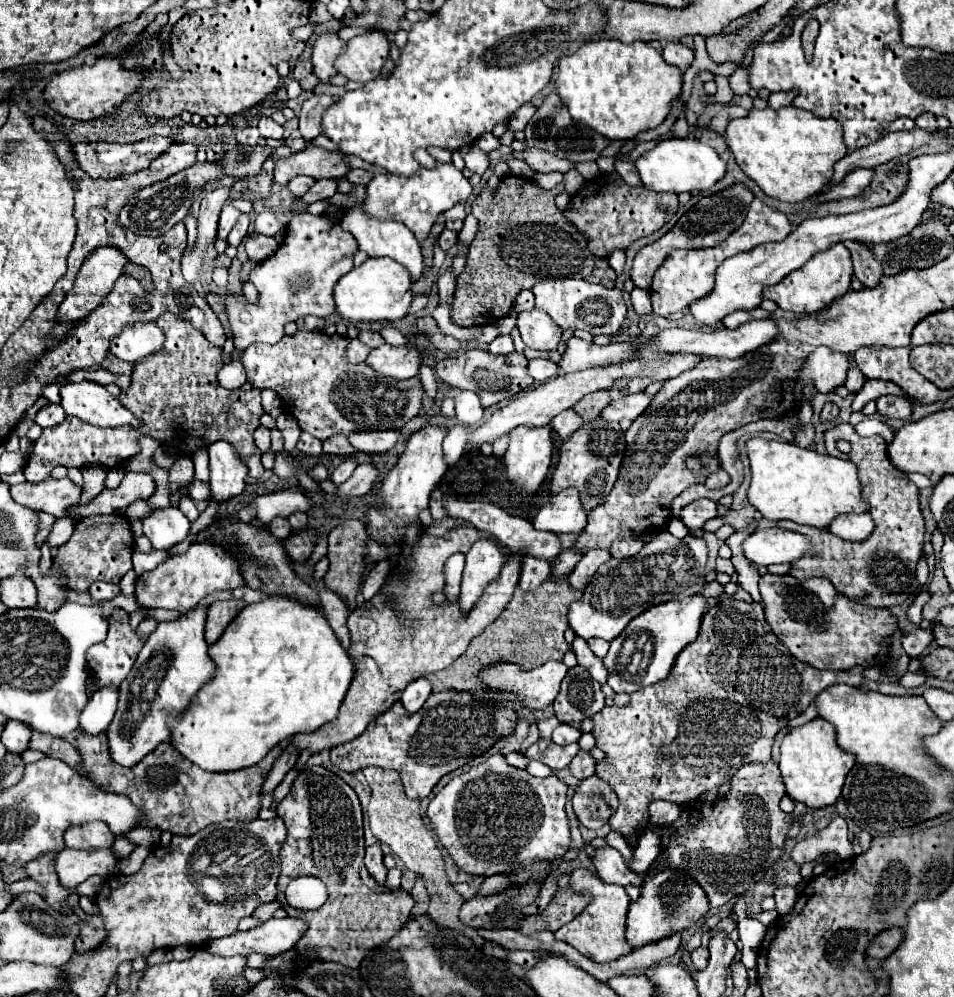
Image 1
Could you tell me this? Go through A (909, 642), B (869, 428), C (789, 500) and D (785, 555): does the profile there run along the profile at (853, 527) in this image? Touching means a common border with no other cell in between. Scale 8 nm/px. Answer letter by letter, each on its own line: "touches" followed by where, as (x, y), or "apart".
A: apart
B: apart
C: touches (845, 513)
D: apart

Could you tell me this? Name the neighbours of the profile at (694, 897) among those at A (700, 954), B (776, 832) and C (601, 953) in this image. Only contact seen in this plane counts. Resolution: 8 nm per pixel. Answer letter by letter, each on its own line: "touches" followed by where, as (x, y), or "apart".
A: apart
B: touches (690, 877)
C: touches (624, 928)

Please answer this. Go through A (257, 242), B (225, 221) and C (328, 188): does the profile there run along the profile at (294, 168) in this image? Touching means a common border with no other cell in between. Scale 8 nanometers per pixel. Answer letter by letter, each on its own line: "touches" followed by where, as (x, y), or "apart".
A: apart
B: apart
C: touches (327, 178)

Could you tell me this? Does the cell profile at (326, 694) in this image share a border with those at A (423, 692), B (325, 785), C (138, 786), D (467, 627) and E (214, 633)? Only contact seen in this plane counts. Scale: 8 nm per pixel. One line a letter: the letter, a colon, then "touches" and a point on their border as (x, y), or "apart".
A: apart
B: apart
C: touches (217, 771)
D: touches (341, 701)
E: touches (227, 626)

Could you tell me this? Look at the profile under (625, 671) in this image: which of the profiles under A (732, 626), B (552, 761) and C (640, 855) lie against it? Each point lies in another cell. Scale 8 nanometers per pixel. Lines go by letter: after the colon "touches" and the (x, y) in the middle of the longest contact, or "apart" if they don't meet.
A: touches (676, 656)
B: apart
C: apart

